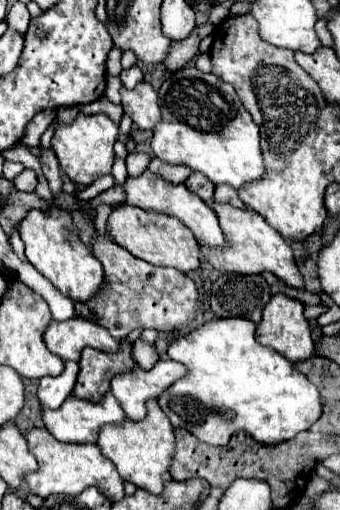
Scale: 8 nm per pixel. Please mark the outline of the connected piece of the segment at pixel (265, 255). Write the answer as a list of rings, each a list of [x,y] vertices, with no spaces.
[[[212,204],[214,212],[218,212],[218,220],[222,222],[222,230],[226,236],[226,248],[218,252],[210,252],[210,256],[204,256],[216,270],[222,272],[238,272],[238,274],[260,274],[264,270],[272,272],[280,280],[284,280],[288,286],[302,290],[304,288],[304,276],[298,270],[294,252],[290,244],[276,232],[260,214],[256,212],[242,212],[238,208],[230,208],[228,204]]]

